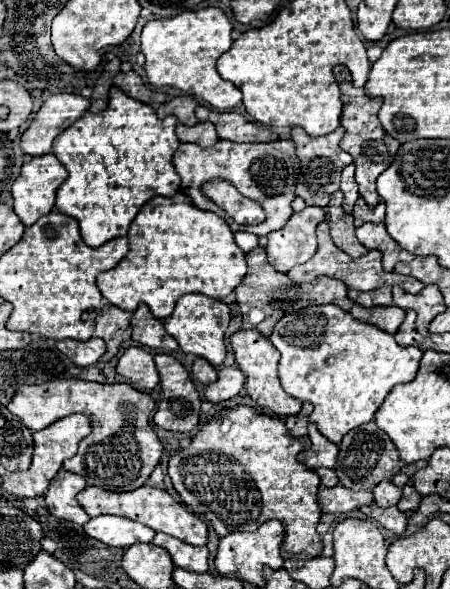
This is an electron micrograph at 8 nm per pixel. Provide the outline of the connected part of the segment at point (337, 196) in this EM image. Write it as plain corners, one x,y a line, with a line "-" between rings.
336,191
330,199
330,205
328,205
328,223
330,223
330,235
334,239
334,243
344,251
348,253
350,257
362,257
368,253
368,249
356,239
354,235
354,219
352,215
344,213
342,211
342,193

